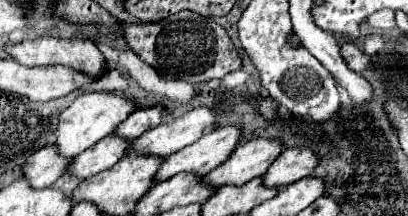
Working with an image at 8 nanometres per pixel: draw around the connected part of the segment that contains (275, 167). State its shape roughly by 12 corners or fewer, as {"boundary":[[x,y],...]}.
{"boundary":[[311,147],[285,149],[263,175],[283,187],[311,175],[319,157]]}

